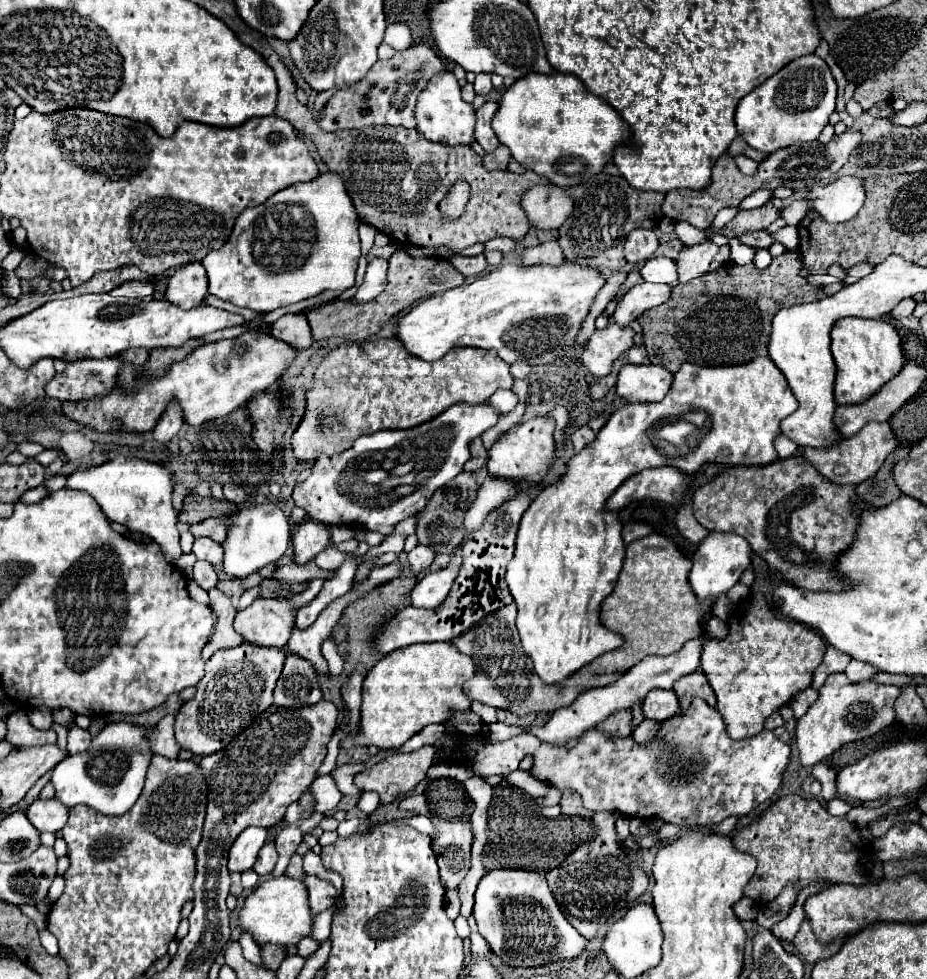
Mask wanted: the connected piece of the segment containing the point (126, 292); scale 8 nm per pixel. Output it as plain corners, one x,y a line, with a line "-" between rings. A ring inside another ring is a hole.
132,280
132,282
124,282
118,288
112,290
114,296
124,296
124,298
138,298
144,300
148,296
154,294
154,286
152,282
142,282
142,280

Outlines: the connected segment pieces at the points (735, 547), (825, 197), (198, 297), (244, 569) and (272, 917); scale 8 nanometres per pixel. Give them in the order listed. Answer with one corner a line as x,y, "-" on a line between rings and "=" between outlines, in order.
710,532
698,546
692,562
692,570
690,570
690,586
694,590
694,594
702,600
702,602
712,602
716,598
720,598
722,594
726,594
732,586
738,584
742,572
748,568
750,564
750,544
736,536
736,534
722,534
722,532
=
842,176
828,186
814,188
808,198
812,198
812,208
828,222
846,222
858,214
866,200
864,178
=
190,262
176,268
176,272
168,280
166,300
176,302
176,306
182,308
200,306
206,296
208,296
208,278
200,262
=
244,504
240,510
226,514
228,538
224,540
224,572
232,578
246,578
262,566
284,556
290,542
290,524
286,514
276,504
=
288,876
270,878
262,884
258,884
248,898
244,900
244,906
238,914
238,930
240,934
248,932
256,944
298,944
304,936
310,934
314,916
308,908
308,890
302,880
294,880

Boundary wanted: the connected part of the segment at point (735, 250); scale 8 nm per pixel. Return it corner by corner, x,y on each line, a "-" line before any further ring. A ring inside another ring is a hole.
736,240
730,242
730,248
732,248
730,260
732,260
734,264
752,264
752,260
754,260
754,256
756,256
756,250
754,250
754,248
744,246
744,244
736,242

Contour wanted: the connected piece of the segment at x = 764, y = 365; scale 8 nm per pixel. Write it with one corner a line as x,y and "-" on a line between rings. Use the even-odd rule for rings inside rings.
754,358
746,364
736,366
696,366
684,362
682,368
674,374
672,388
664,396
664,400
646,404
626,404
624,408
616,410
606,422
606,426
596,434
596,440
570,458
566,474
556,484
540,490
540,494
522,514
516,536
516,552
506,572
506,584
518,606
516,628
520,632
524,652
532,658
536,674
546,684
556,684
564,680
566,676
574,674
600,654
614,650
622,644
622,636
606,630
598,618
600,602
612,592
616,584
626,548
620,536
622,526
618,522
618,514
606,510
606,500
614,494
614,490
628,476
658,466
674,466
686,474
694,474
704,462
736,466
772,464
778,458
774,450
774,438
780,430
780,422
796,408
798,400
794,398
784,374
776,368
776,364
770,358
-
694,410
702,410
710,420
706,422
708,432
698,440
698,444
690,452
680,454
670,444
662,442
656,432
662,424

